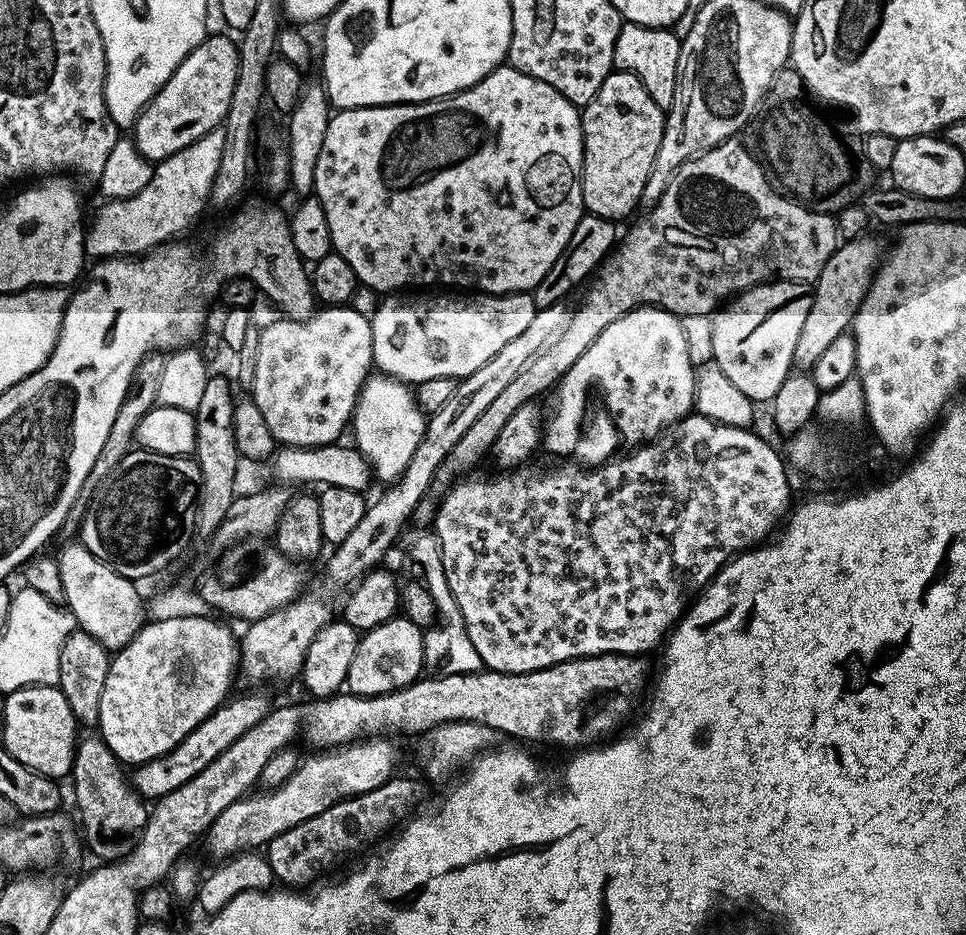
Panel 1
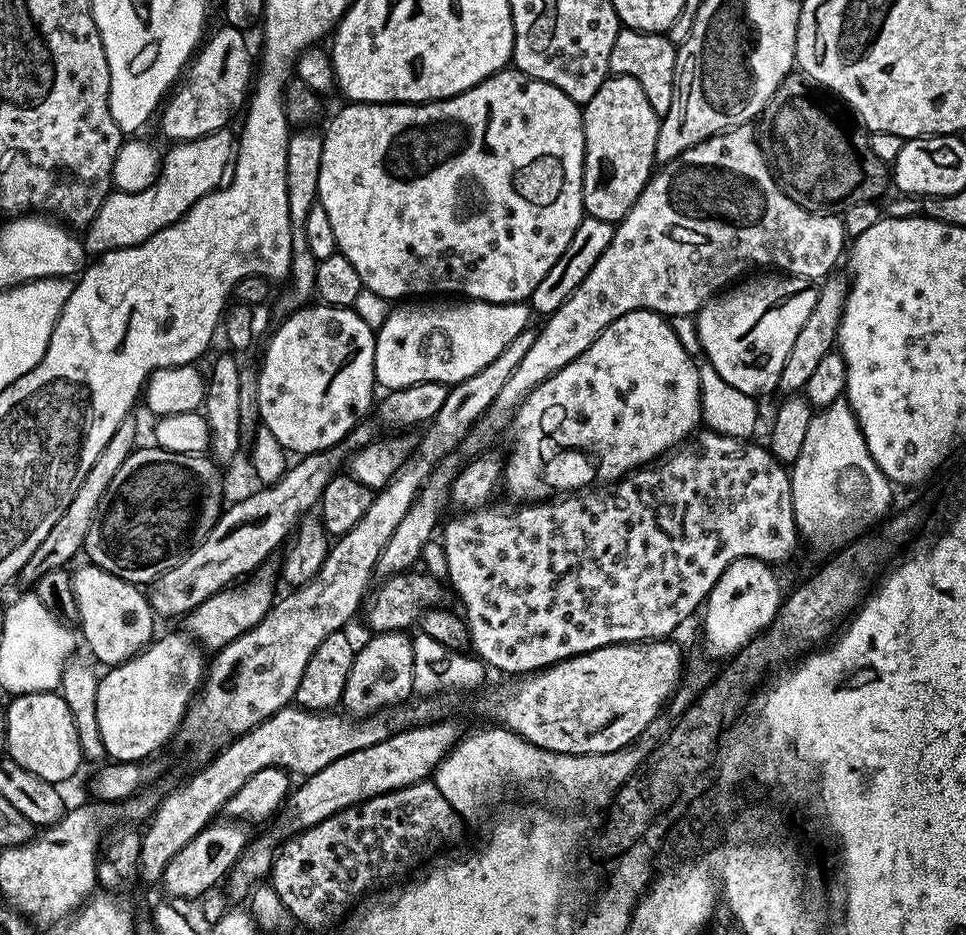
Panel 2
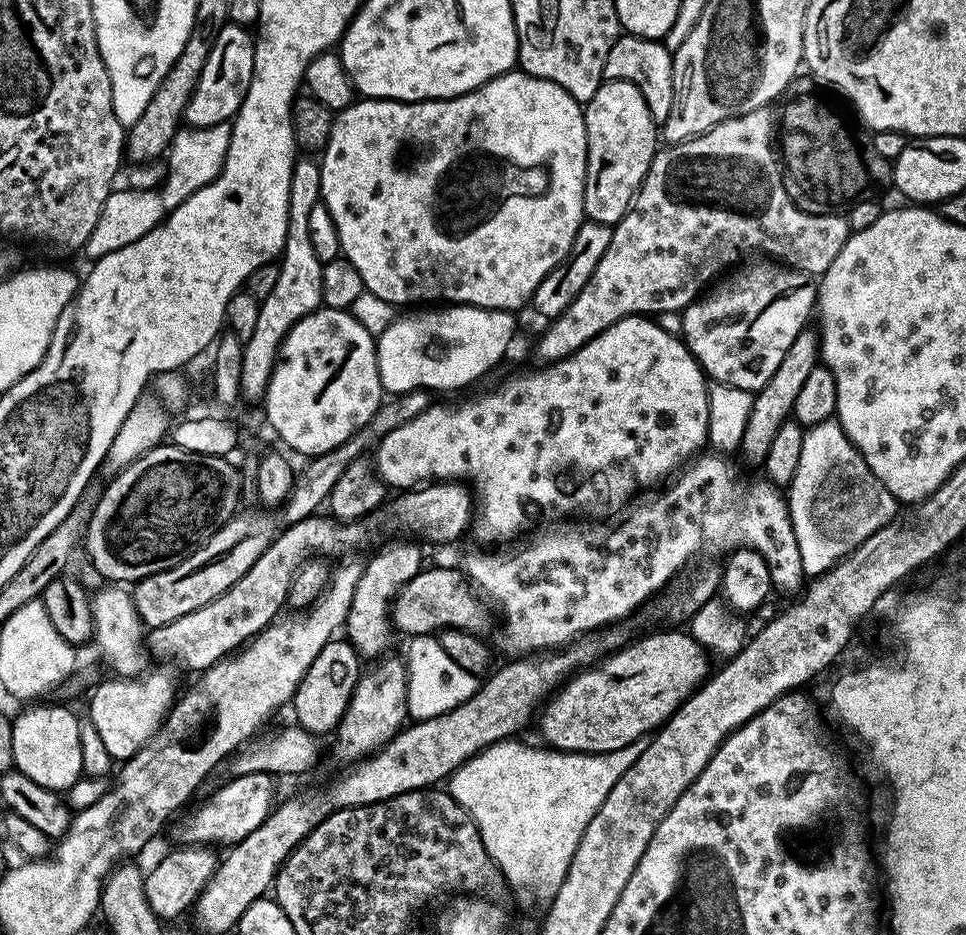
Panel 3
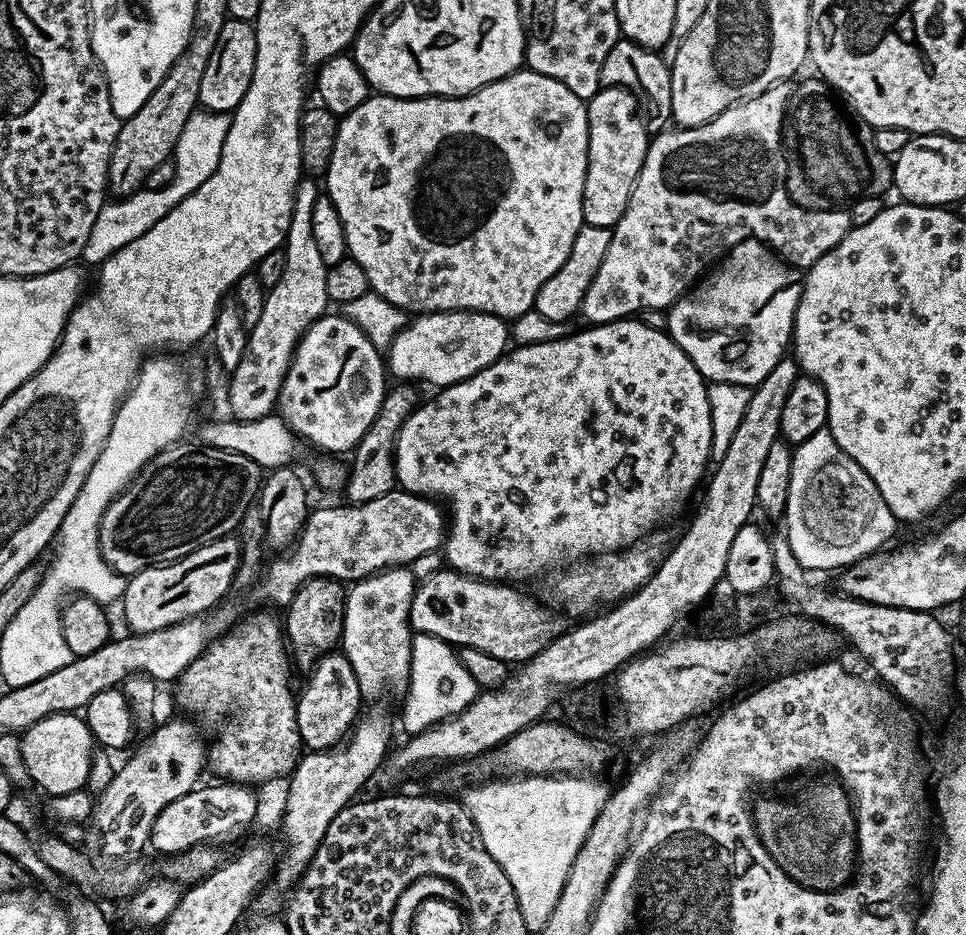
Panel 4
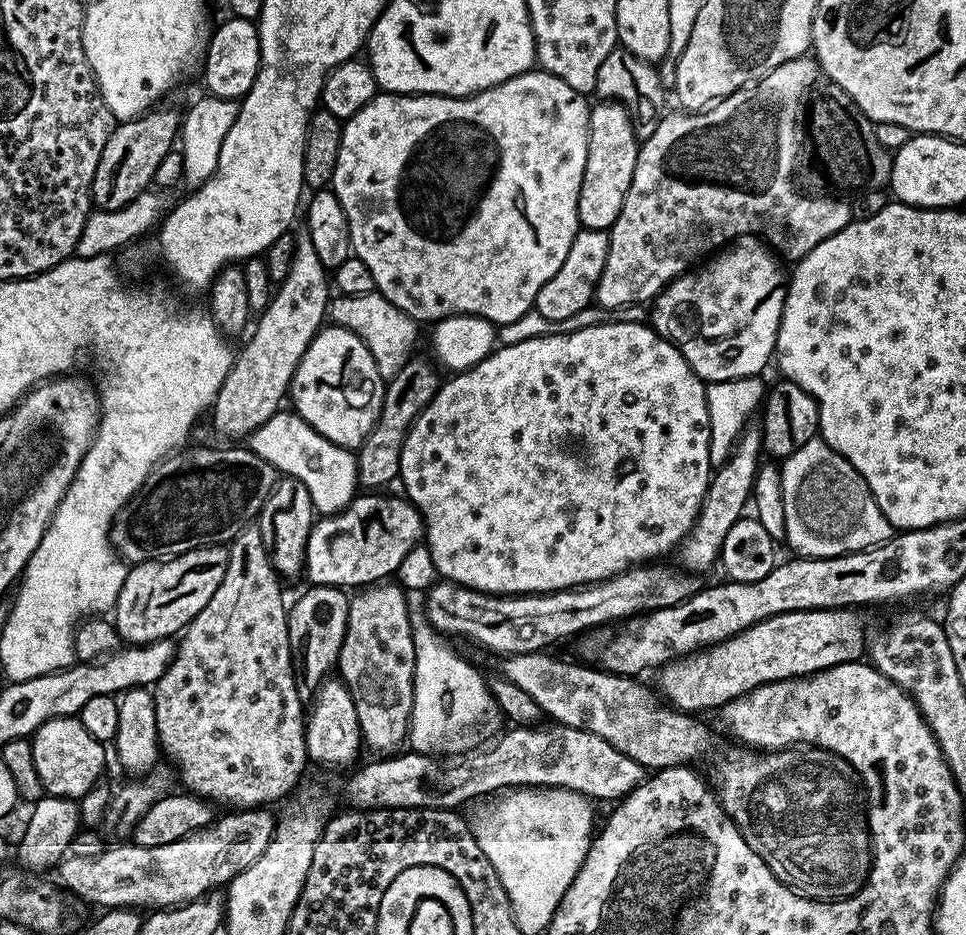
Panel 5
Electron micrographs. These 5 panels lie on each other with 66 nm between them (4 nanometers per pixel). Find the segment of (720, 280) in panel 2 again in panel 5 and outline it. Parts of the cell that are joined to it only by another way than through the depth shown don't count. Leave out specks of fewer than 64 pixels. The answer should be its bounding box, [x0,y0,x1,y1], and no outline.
[338,58,854,754]

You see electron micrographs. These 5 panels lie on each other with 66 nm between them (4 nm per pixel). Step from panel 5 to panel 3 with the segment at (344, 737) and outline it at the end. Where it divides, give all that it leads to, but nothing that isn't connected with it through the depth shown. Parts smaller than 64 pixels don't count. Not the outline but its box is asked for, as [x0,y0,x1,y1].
[290,638,362,734]

